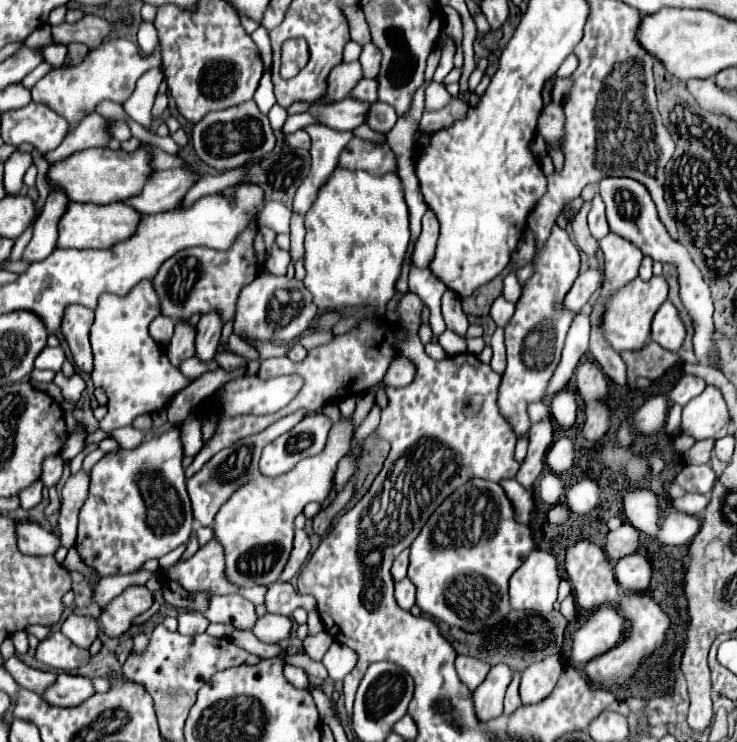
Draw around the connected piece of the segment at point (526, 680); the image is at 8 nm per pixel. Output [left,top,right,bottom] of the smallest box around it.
[521,654,563,704]

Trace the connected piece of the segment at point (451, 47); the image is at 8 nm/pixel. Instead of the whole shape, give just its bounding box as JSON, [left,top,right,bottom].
[433,36,455,84]

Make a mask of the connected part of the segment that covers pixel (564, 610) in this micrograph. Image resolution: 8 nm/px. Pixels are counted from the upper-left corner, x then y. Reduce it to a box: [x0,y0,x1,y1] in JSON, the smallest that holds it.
[561,596,577,622]

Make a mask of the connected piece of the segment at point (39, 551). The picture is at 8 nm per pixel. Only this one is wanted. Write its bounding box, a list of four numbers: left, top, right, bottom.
[17,522,61,556]

